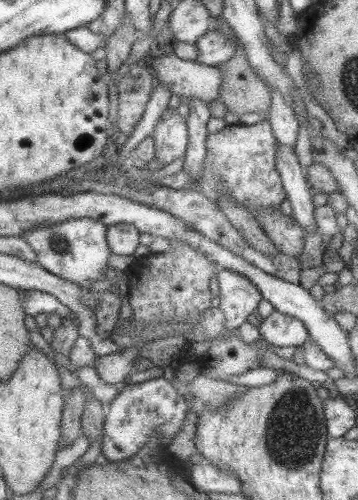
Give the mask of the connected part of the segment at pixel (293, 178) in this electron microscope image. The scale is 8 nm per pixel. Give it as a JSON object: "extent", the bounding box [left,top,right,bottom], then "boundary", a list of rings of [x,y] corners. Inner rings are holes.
{"extent":[275,142,318,234],"boundary":[[[275,142],[275,167],[281,178],[285,198],[291,204],[292,216],[298,222],[298,226],[303,232],[310,234],[318,232],[318,227],[314,223],[310,188],[302,174],[304,168],[300,167],[298,156],[292,147]]]}

